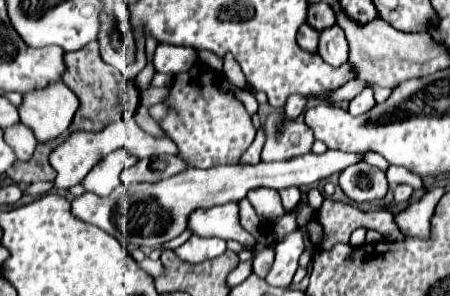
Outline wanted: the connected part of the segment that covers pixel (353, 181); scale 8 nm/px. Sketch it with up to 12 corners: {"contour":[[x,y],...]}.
{"contour":[[365,162],[341,172],[339,184],[355,202],[383,198],[385,172]]}

